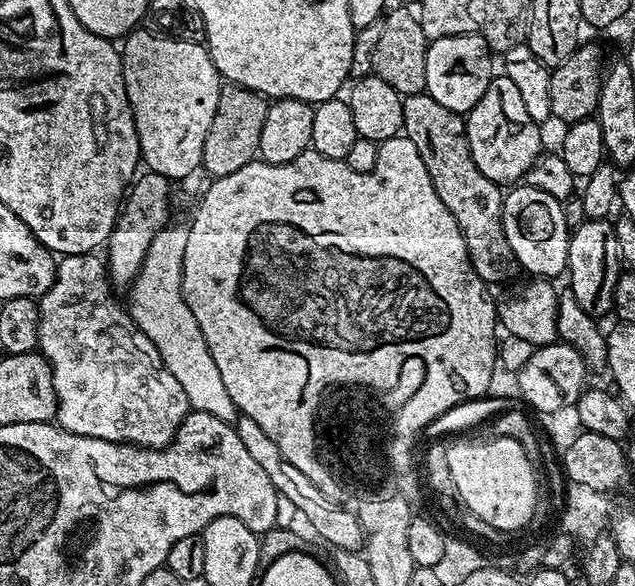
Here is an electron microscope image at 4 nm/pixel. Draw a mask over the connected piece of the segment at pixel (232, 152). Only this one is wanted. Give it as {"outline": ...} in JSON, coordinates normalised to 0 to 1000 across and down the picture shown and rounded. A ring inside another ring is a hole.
{"outline":[[[353,142],[342,167],[342,195],[335,195],[335,215],[323,229],[318,292],[337,304],[354,297],[369,297],[392,275],[408,266],[411,222],[417,217],[417,195],[422,172],[406,157],[381,150],[372,143]]]}

